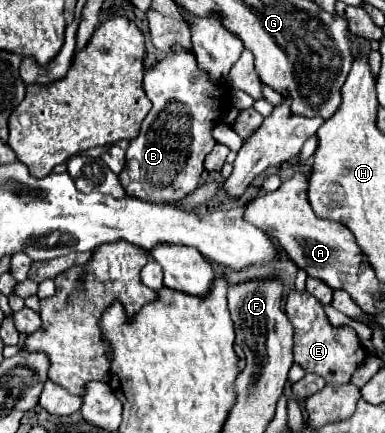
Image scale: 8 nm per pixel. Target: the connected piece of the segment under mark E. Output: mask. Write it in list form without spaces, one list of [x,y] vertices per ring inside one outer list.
[[[295,289],[289,293],[289,299],[285,303],[285,313],[295,329],[295,337],[293,337],[293,357],[295,363],[299,363],[307,373],[315,373],[321,375],[327,383],[349,383],[353,371],[363,363],[365,359],[365,349],[359,345],[357,341],[357,333],[355,329],[349,329],[349,325],[341,325],[341,327],[333,327],[327,319],[327,315],[323,313],[321,303],[305,293],[297,293]]]

